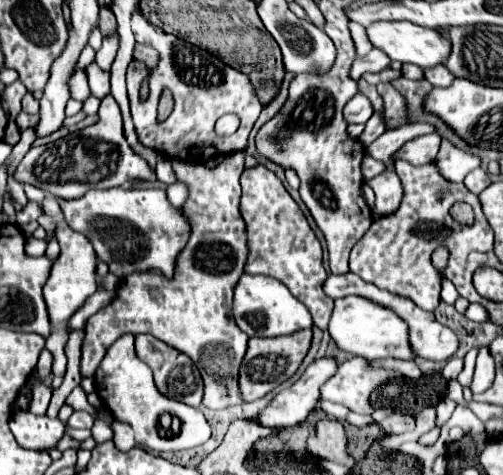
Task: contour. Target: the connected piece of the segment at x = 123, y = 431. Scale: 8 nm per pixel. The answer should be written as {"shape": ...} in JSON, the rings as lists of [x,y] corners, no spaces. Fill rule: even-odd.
{"shape":[[[112,420],[110,428],[112,428],[114,433],[113,442],[120,451],[127,452],[130,448],[134,448],[134,446],[136,446],[134,432],[132,432],[132,428],[130,428],[128,424],[118,422],[118,420]]]}

